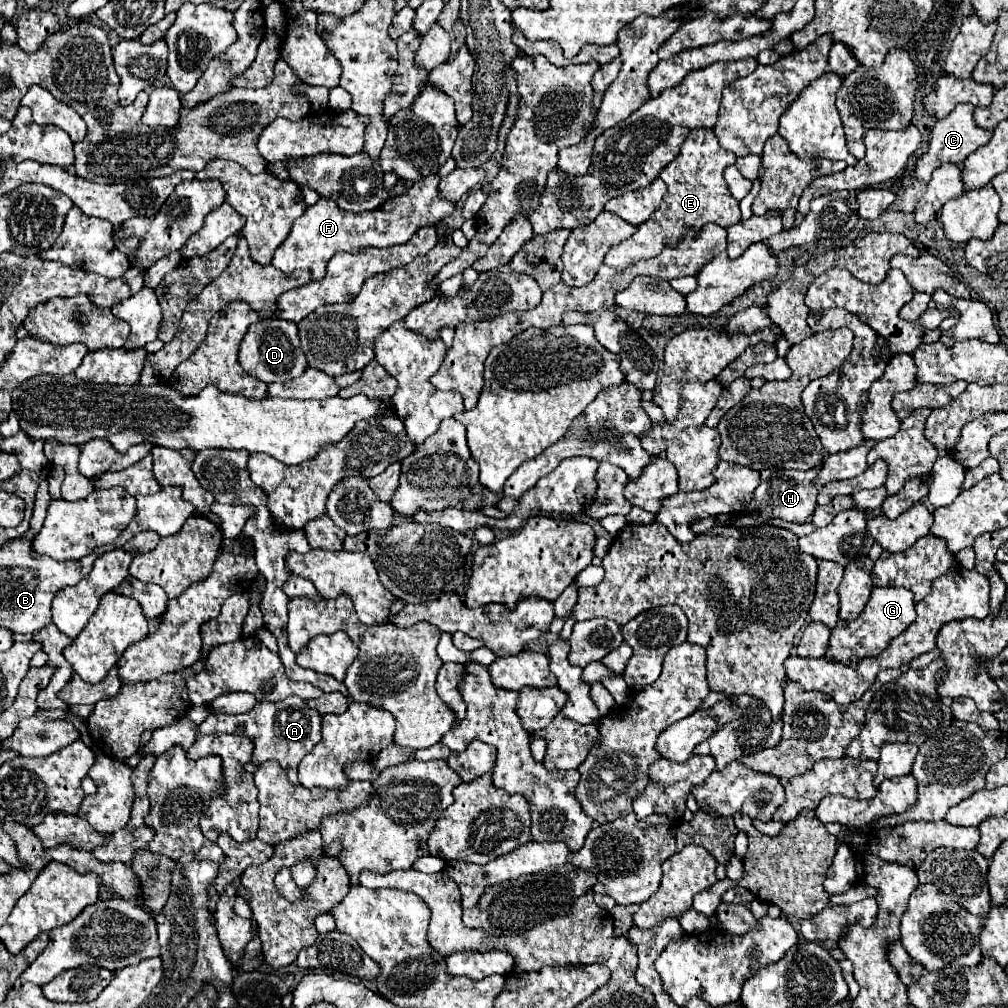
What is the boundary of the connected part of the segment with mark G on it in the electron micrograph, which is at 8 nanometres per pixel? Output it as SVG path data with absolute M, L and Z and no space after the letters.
M873 587L871 599L863 613L855 621L839 621L835 629L831 631L831 645L825 657L829 661L843 663L847 667L855 667L861 659L865 657L875 657L879 655L893 637L903 633L911 623L915 621L915 603L913 603L913 593L903 589L903 587Z

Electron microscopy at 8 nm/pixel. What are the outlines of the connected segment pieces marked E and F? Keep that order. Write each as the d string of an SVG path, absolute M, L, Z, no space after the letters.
M705 129L691 131L685 143L681 145L681 153L661 171L661 179L667 183L667 193L663 197L661 207L653 213L649 221L645 221L645 225L637 227L633 237L609 249L605 263L617 269L625 269L627 265L637 263L639 259L657 257L663 247L677 245L679 239L685 237L687 229L701 229L707 223L715 223L721 227L739 223L741 211L737 211L737 201L729 193L727 183L723 179L723 171L731 163L733 155L717 143L713 131Z
M439 175L419 179L405 195L389 199L383 209L363 213L343 211L337 207L337 203L333 203L333 199L321 197L315 205L307 207L305 213L293 223L289 237L277 247L271 263L283 273L293 273L295 269L309 269L311 281L315 281L325 275L325 267L337 251L357 253L367 247L393 247L397 243L407 243L419 227L437 225L445 217L453 215L455 205L447 199L441 199L437 193L439 181Z

